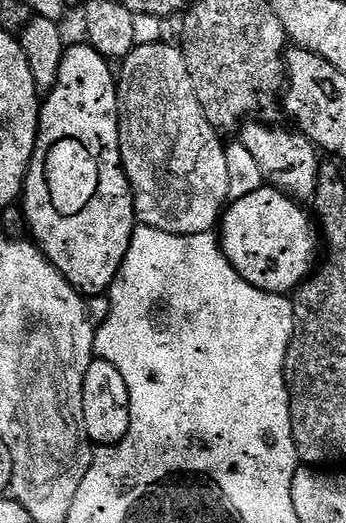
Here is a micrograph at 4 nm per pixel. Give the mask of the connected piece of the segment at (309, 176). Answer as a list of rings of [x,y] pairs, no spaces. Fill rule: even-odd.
[[[248,121],[239,128],[238,142],[246,145],[246,149],[254,157],[265,184],[275,187],[288,198],[295,201],[311,200],[316,193],[316,181],[320,178],[322,164],[316,160],[318,148],[306,136],[299,133],[274,131],[270,127],[262,127],[256,121]]]

